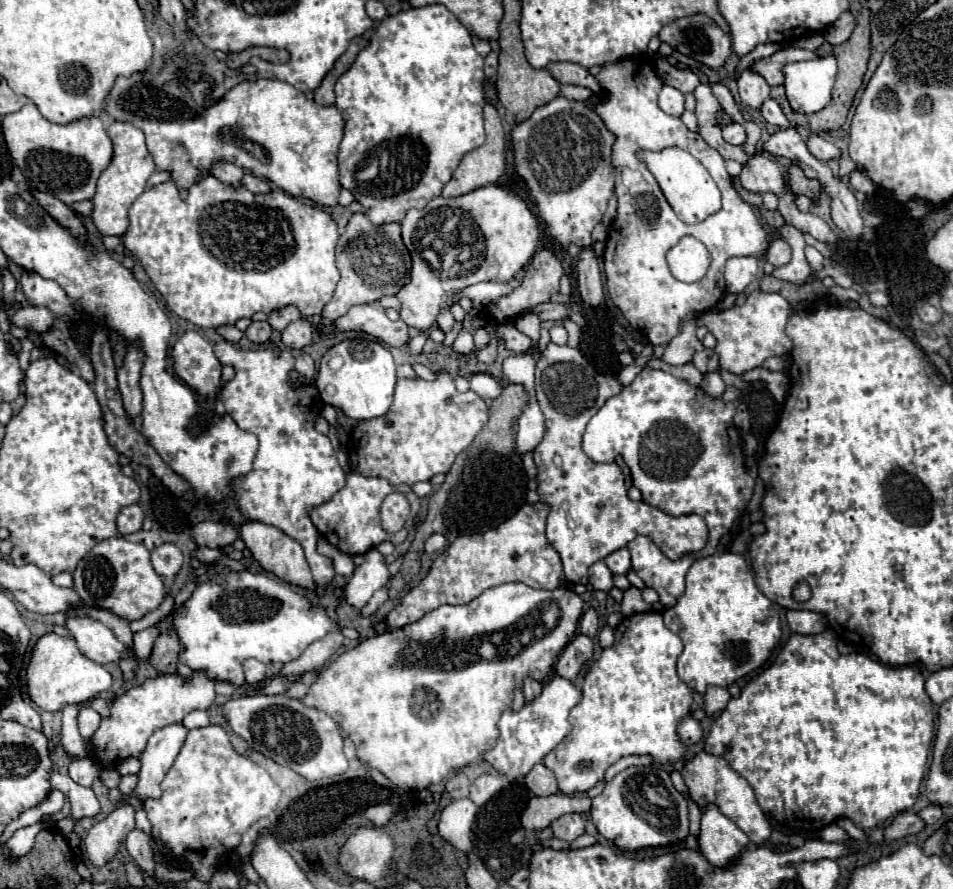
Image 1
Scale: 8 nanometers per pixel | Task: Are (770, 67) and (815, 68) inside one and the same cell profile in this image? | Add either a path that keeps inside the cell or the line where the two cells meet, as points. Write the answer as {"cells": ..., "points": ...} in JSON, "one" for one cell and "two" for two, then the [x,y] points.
{"cells":"two","points":[[783,85],[784,76],[781,74],[781,70],[788,63],[810,60],[816,58],[819,54]]}

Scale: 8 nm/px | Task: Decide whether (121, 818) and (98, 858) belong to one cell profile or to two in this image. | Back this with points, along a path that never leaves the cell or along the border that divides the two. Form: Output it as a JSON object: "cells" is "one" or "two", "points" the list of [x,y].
{"cells":"one","points":[[111,838]]}

